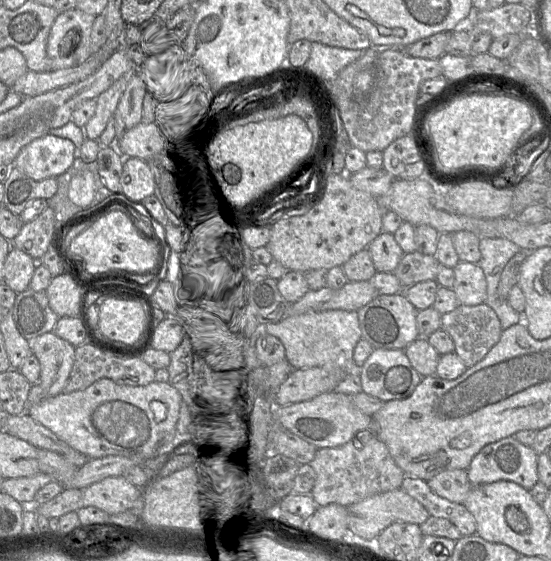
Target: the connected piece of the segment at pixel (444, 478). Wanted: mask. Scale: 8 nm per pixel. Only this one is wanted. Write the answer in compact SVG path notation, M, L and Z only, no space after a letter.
M455 469L441 472L427 481L429 488L438 496L463 504L471 484L466 470Z

